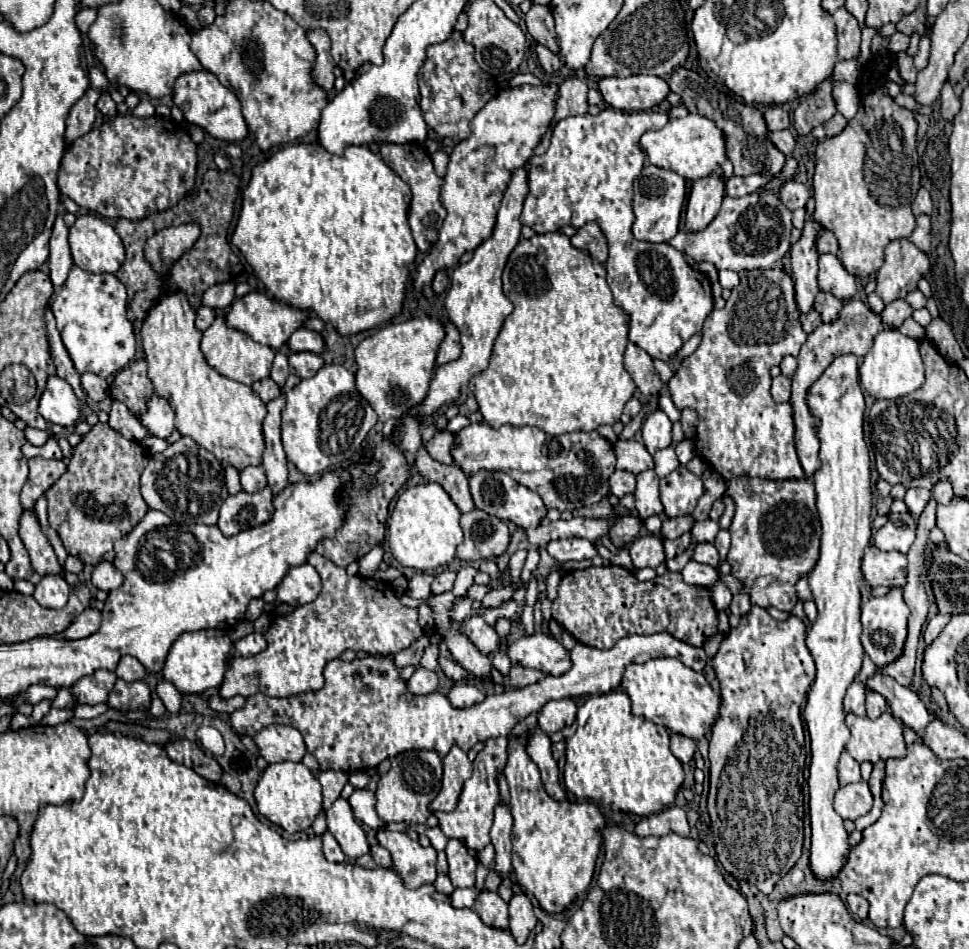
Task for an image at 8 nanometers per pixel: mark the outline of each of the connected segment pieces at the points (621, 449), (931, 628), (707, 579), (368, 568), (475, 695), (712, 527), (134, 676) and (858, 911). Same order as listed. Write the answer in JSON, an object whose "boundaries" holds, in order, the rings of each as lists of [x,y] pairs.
{"boundaries":[[[[637,439],[617,441],[613,449],[615,449],[615,455],[617,455],[617,469],[625,469],[625,471],[631,471],[631,473],[637,475],[645,469],[655,467],[651,453]]],[[[937,615],[937,617],[933,617],[927,625],[925,625],[925,631],[923,631],[923,637],[925,637],[925,643],[929,645],[941,631],[943,631],[943,627],[949,623],[949,615]]],[[[689,561],[683,571],[683,581],[689,583],[689,585],[699,585],[699,587],[707,587],[707,589],[713,589],[715,581],[719,579],[719,571],[715,567],[709,567],[709,565],[701,565],[697,561]]],[[[375,545],[367,555],[359,559],[359,575],[371,577],[379,569],[381,559],[383,559],[383,545]]],[[[455,683],[453,689],[449,691],[449,701],[451,701],[451,705],[457,707],[457,709],[473,707],[473,705],[477,705],[481,699],[485,699],[485,695],[483,695],[475,685],[469,685],[469,683]]],[[[713,519],[699,521],[699,523],[695,523],[695,525],[693,525],[693,529],[691,529],[693,543],[703,543],[703,541],[713,543],[717,533],[719,533],[719,523],[717,523],[717,521],[713,521]]],[[[125,655],[117,665],[115,675],[123,681],[141,681],[145,677],[145,667],[131,655]]],[[[849,895],[847,897],[847,907],[851,909],[851,913],[859,919],[867,919],[867,909],[869,909],[869,903],[865,897],[861,895]]]]}

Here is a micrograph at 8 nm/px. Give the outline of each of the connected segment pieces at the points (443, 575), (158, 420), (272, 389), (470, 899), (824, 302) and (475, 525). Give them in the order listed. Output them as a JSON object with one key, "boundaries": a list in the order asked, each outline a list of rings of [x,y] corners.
{"boundaries":[[[[441,571],[441,573],[437,573],[437,579],[433,581],[431,591],[433,591],[433,593],[451,591],[451,589],[453,589],[453,583],[455,583],[455,573],[453,573],[453,571]]],[[[153,395],[149,399],[145,415],[139,415],[137,419],[149,429],[151,435],[161,437],[161,439],[167,439],[175,429],[175,425],[173,425],[173,419],[175,419],[173,409],[169,407],[169,403],[165,403],[165,399],[161,399],[157,395]]],[[[261,379],[261,381],[253,383],[253,385],[251,385],[251,389],[259,395],[259,399],[261,399],[263,403],[267,403],[267,401],[275,399],[275,397],[281,393],[281,389],[273,383],[273,379]]],[[[475,887],[471,888],[456,888],[453,893],[451,893],[451,905],[453,907],[467,907],[467,909],[474,909],[475,900],[477,897],[477,892]]],[[[819,291],[817,299],[815,299],[815,309],[821,311],[823,323],[833,323],[833,321],[837,321],[841,307],[843,307],[843,303],[841,303],[839,299],[835,299],[835,297],[829,295],[829,293]]],[[[475,509],[461,515],[461,529],[465,541],[457,547],[461,561],[485,561],[495,559],[509,547],[509,527],[501,519]]]]}

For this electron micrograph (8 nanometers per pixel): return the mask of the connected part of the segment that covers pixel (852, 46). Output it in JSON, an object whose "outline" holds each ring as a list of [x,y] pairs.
{"outline":[[[839,7],[833,13],[833,19],[837,23],[839,59],[855,59],[859,55],[859,43],[861,43],[861,27],[857,19],[845,7]]]}

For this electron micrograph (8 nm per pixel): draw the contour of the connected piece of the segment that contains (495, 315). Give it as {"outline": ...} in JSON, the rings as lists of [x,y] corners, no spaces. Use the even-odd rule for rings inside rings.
{"outline":[[[527,167],[517,169],[513,173],[513,179],[511,179],[511,183],[509,183],[509,187],[503,195],[503,201],[501,201],[501,207],[499,207],[499,213],[497,213],[497,225],[495,225],[493,235],[475,249],[473,259],[469,263],[459,265],[453,271],[451,289],[447,291],[447,297],[445,297],[445,309],[447,309],[447,317],[451,319],[451,323],[461,333],[461,355],[455,361],[449,361],[445,365],[437,365],[435,377],[431,379],[427,397],[417,407],[409,409],[399,419],[399,423],[387,435],[389,441],[393,441],[395,433],[401,435],[401,425],[403,425],[405,417],[419,417],[421,421],[431,417],[445,403],[453,403],[459,397],[461,387],[467,385],[469,379],[475,373],[481,373],[489,365],[493,341],[497,339],[497,333],[499,333],[505,317],[513,311],[511,301],[503,295],[503,289],[501,289],[501,273],[503,273],[503,267],[505,267],[509,253],[513,251],[513,247],[517,245],[517,241],[521,237],[519,215],[521,215],[521,209],[523,209],[525,195],[529,191],[529,187],[525,183],[525,171],[527,171]]]}

